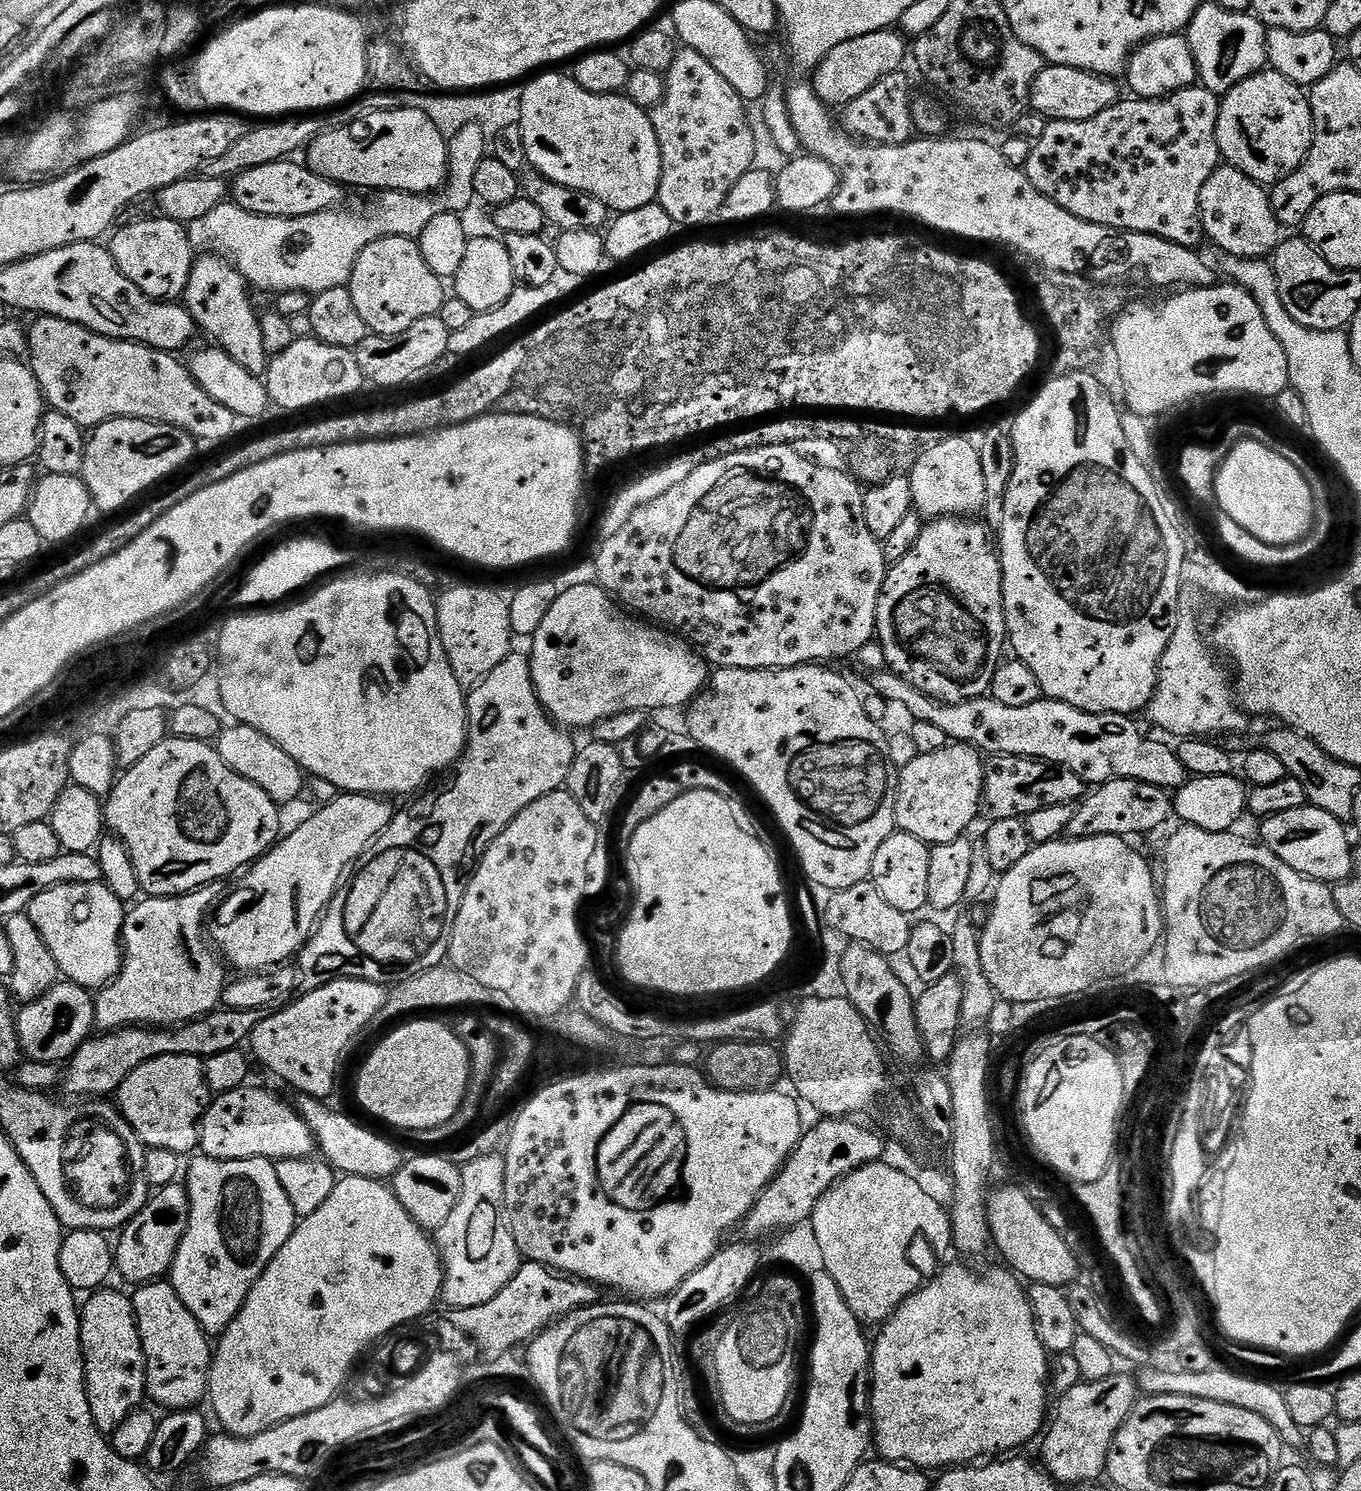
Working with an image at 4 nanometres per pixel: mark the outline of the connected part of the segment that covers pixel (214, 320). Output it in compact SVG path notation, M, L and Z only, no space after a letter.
M204 254L192 265L182 303L194 318L197 329L203 335L205 332L215 347L230 354L230 358L234 358L242 370L250 370L250 374L263 377L267 373L270 357L262 342L260 316L252 309L248 292L248 281L229 261L215 254Z

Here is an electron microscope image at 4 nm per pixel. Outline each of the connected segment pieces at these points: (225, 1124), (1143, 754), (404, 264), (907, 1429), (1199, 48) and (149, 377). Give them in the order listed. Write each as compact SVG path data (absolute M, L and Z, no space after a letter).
M252 1087L221 1092L204 1109L204 1118L200 1122L199 1151L215 1160L266 1158L275 1162L286 1158L311 1157L316 1140L295 1107L264 1088Z
M881 670L871 679L871 691L887 700L889 705L901 704L913 721L931 722L942 729L949 741L969 745L984 754L1043 760L1078 774L1088 786L1099 786L1111 780L1137 780L1175 790L1190 779L1171 747L1167 748L1160 740L1147 740L1135 719L1122 714L1083 712L1061 700L1047 698L1035 700L1030 706L1002 706L1002 702L991 698L939 704L893 672Z
M387 236L378 242L370 242L366 250L358 254L358 262L346 287L354 298L354 307L358 309L358 314L366 318L369 333L378 336L402 334L402 330L410 330L414 322L437 315L446 299L445 281L436 276L430 266L426 266L426 258L422 258L419 243L410 236Z
M952 1264L949 1268L942 1269L929 1284L927 1281L920 1291L903 1300L890 1319L879 1325L877 1332L880 1333L877 1334L876 1340L874 1336L874 1343L870 1348L870 1415L874 1448L875 1451L880 1451L877 1452L879 1459L895 1462L901 1466L911 1466L916 1470L929 1470L928 1468L947 1470L957 1466L968 1466L985 1458L1015 1453L1023 1444L1028 1444L1036 1435L1037 1437L1041 1435L1046 1424L1044 1411L1048 1408L1048 1396L1050 1397L1048 1378L1050 1353L1040 1340L1036 1316L1032 1311L1032 1303L1025 1285L1007 1267L999 1267L979 1276L964 1264Z
M1205 2L1196 11L1192 21L1189 22L1186 35L1190 50L1194 54L1199 83L1203 87L1210 89L1215 96L1222 98L1231 88L1238 86L1238 82L1246 82L1246 78L1265 71L1269 67L1268 29L1251 11L1231 12L1223 8L1219 2Z
M37 315L28 328L28 356L30 367L40 384L40 393L47 407L53 412L74 418L85 430L96 428L113 418L117 420L152 420L156 424L169 424L188 432L197 442L209 440L216 444L228 440L236 432L238 418L222 402L214 402L202 386L192 377L191 371L179 364L171 352L157 352L145 344L135 344L129 340L111 340L102 334L90 331L86 326L78 326L57 316Z

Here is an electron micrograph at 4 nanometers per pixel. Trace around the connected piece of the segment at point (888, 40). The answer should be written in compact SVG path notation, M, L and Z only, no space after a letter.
M899 31L862 34L862 38L834 46L834 50L830 50L830 54L826 54L823 62L811 73L810 83L822 103L843 106L854 102L854 98L862 98L862 94L882 82L882 78L901 71L905 67L903 64L907 56L909 59L910 44Z

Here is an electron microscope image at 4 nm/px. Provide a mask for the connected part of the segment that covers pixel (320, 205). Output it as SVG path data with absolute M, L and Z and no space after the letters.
M289 158L270 162L270 166L258 166L254 170L239 172L230 184L231 203L254 214L282 218L302 218L306 214L339 209L343 205L340 203L344 200L345 189L332 180L314 174L303 163L295 164L296 162Z

